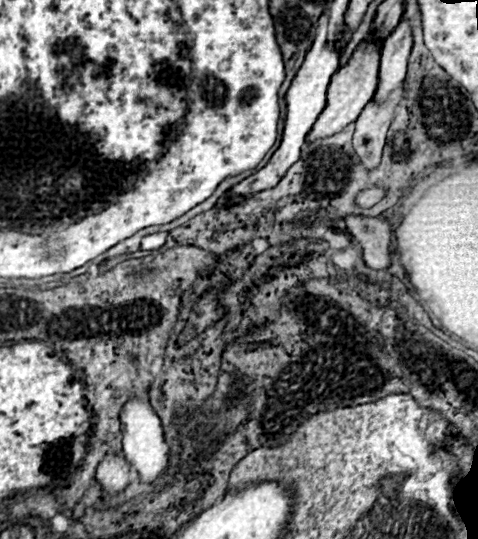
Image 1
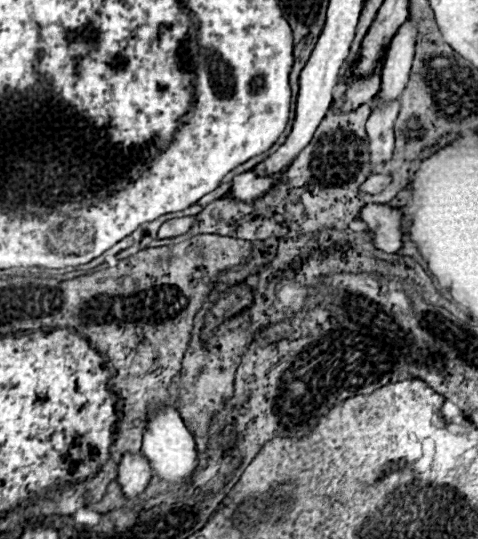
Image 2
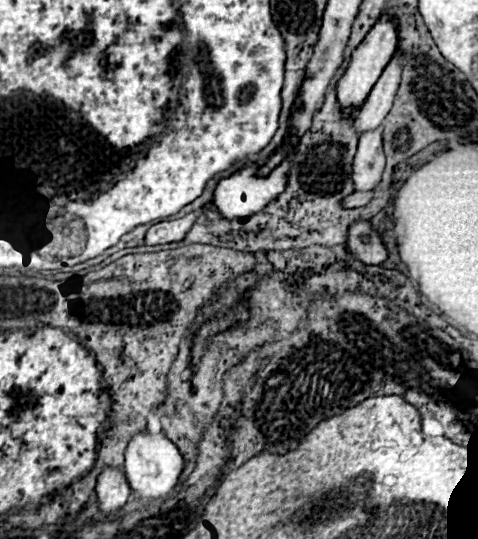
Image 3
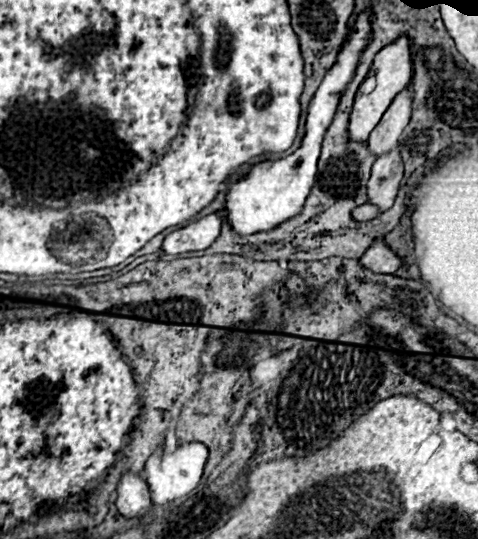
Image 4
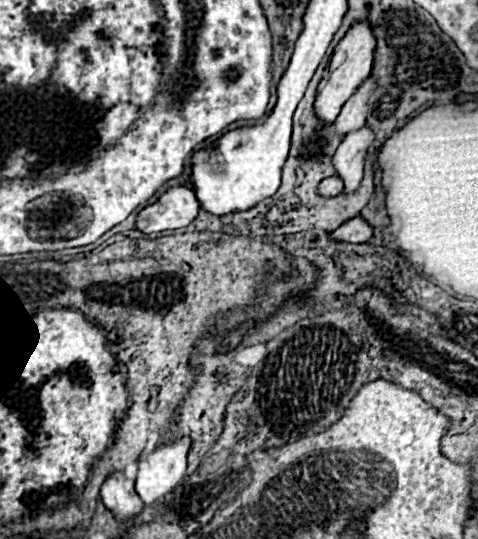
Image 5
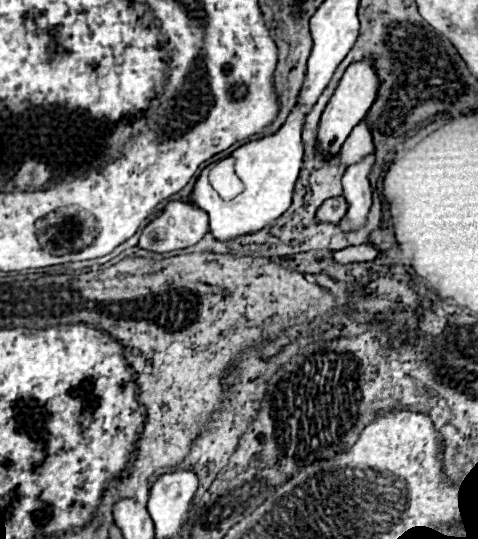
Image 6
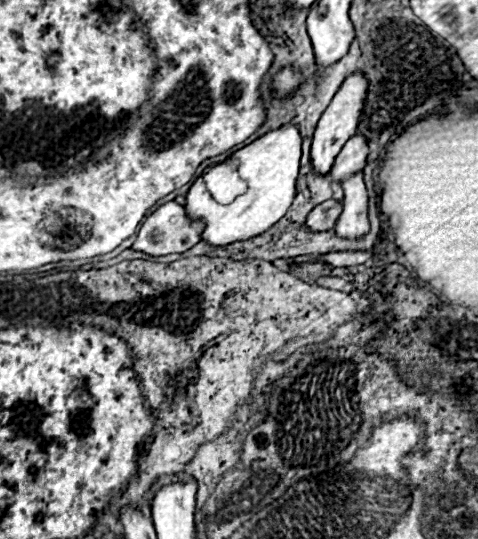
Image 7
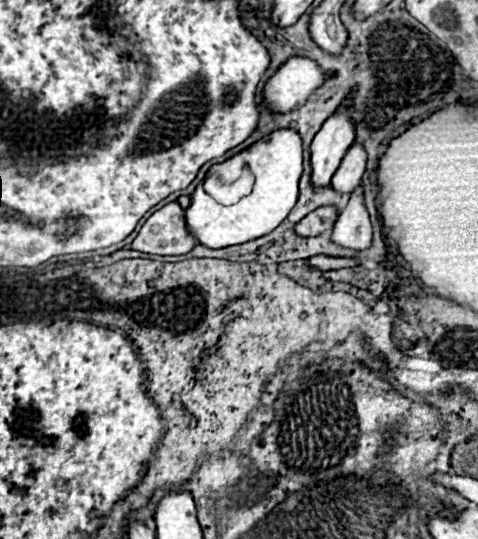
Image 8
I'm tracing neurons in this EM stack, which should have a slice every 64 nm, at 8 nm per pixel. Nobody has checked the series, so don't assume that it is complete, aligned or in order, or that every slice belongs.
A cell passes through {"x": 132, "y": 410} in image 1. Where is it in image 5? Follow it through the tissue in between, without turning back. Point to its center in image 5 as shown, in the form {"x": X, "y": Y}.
{"x": 158, "y": 473}

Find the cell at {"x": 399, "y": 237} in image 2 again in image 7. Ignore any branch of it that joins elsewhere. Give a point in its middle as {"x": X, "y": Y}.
{"x": 352, "y": 258}

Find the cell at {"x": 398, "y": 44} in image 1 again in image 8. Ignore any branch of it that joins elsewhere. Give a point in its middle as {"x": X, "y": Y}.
{"x": 353, "y": 168}

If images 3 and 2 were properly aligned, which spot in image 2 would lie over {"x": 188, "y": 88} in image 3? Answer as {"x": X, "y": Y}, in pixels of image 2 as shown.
{"x": 194, "y": 84}

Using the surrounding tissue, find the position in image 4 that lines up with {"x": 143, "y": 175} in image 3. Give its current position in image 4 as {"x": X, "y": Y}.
{"x": 165, "y": 180}

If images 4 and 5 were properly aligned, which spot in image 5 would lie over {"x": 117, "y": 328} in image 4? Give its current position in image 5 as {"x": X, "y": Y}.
{"x": 97, "y": 319}

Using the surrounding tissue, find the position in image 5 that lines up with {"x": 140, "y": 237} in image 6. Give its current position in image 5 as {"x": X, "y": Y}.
{"x": 128, "y": 221}

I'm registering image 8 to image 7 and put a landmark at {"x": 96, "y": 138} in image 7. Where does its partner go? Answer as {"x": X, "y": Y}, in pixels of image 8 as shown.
{"x": 98, "y": 136}

